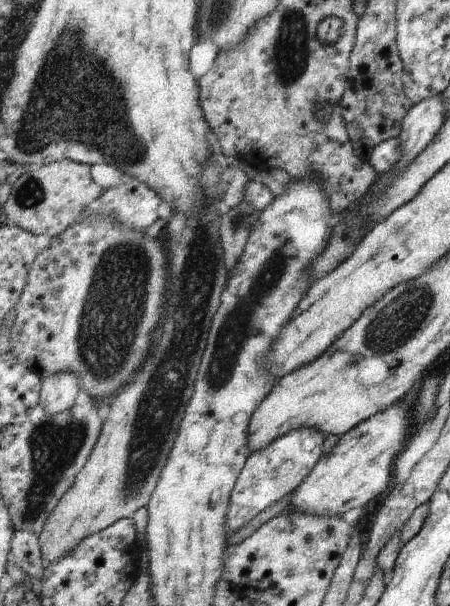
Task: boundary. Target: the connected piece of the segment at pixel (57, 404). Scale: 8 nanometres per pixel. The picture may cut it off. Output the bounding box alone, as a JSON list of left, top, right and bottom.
[41,372,81,415]

